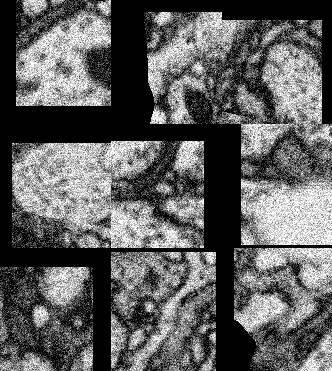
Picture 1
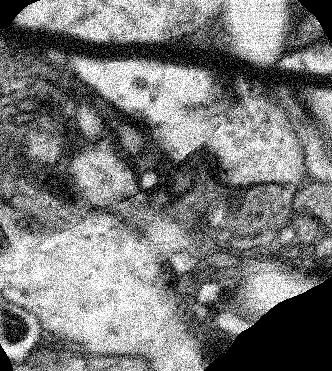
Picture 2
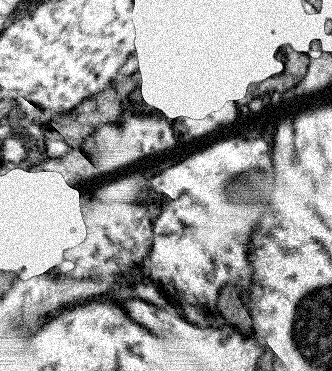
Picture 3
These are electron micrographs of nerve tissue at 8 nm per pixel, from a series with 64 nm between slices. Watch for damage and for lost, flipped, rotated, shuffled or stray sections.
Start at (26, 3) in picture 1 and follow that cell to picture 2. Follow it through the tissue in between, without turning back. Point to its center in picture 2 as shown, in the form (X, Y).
(88, 121)

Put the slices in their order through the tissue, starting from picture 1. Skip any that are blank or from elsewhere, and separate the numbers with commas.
1, 3, 2

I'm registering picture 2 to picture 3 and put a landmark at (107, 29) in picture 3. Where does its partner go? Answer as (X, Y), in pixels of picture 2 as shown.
(54, 254)

